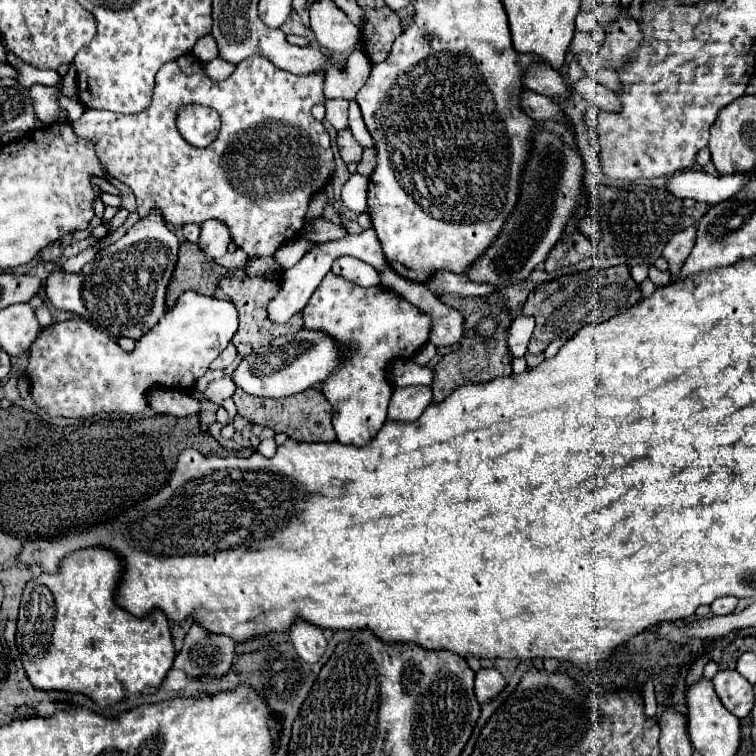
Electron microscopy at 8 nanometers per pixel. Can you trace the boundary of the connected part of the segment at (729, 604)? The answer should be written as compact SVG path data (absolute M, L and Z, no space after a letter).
M720 597L710 605L710 613L712 615L730 615L736 609L738 599L736 597Z

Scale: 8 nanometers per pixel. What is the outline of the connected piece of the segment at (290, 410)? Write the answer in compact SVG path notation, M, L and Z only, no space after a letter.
M309 388L304 392L281 399L246 395L242 389L236 389L232 399L238 407L238 415L262 427L270 427L276 433L286 433L296 441L336 441L336 433L332 427L332 405L318 389Z

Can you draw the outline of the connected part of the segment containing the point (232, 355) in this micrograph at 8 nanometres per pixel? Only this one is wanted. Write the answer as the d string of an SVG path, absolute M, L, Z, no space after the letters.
M230 343L210 367L212 369L226 369L226 367L230 367L234 363L234 359L236 359L236 347Z

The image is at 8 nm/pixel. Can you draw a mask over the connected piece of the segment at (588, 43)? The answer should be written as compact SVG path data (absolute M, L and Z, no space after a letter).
M576 33L572 41L572 51L582 53L582 55L594 55L598 51L598 43L588 35L588 33Z

